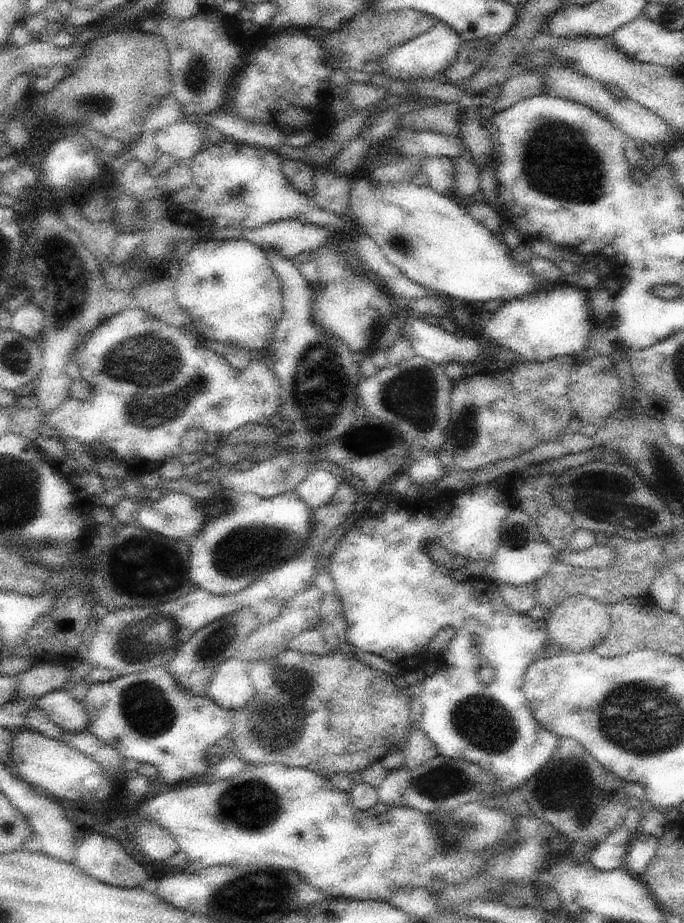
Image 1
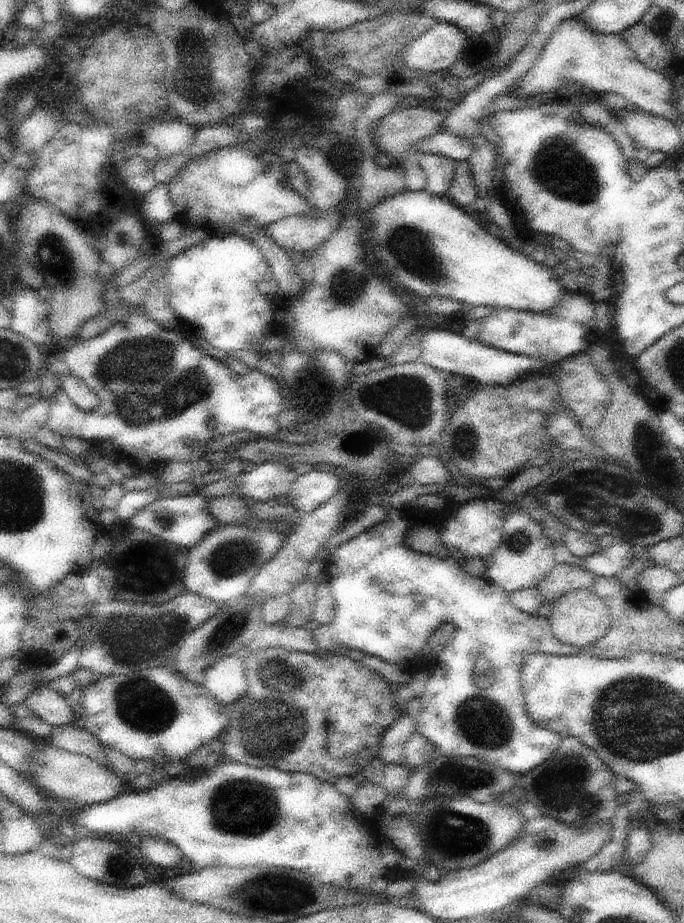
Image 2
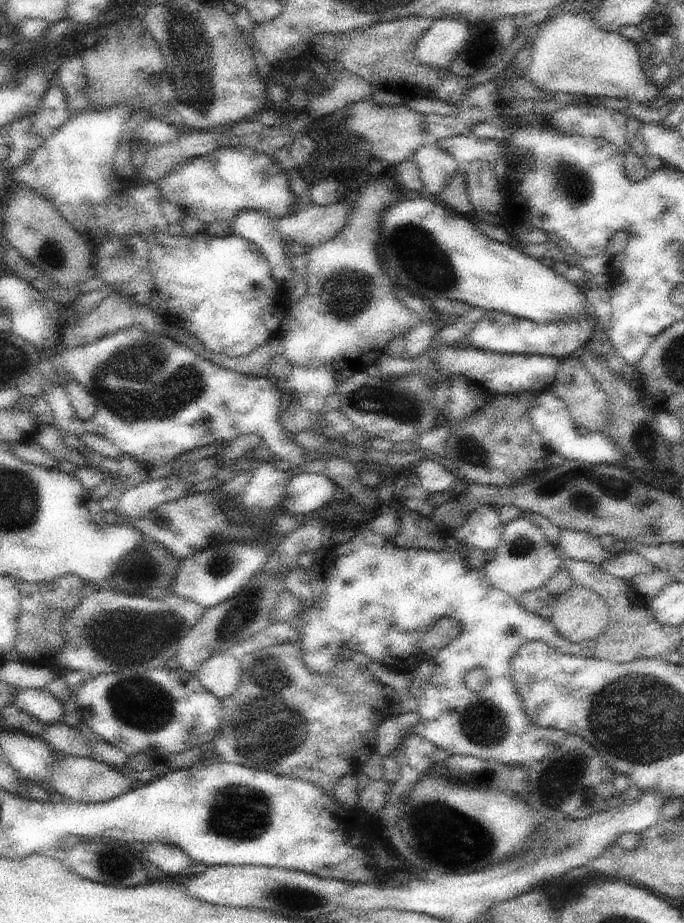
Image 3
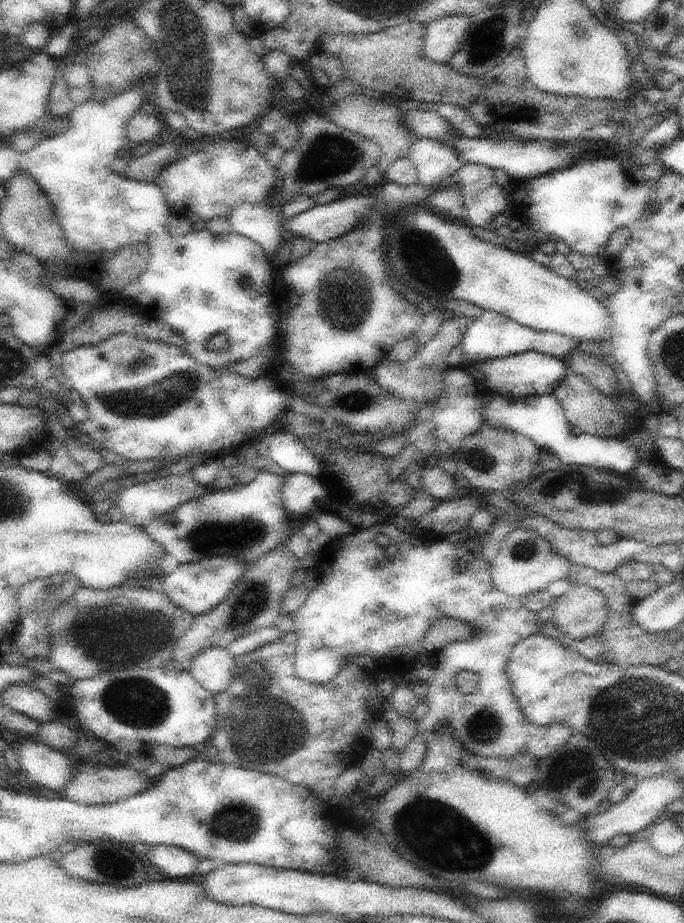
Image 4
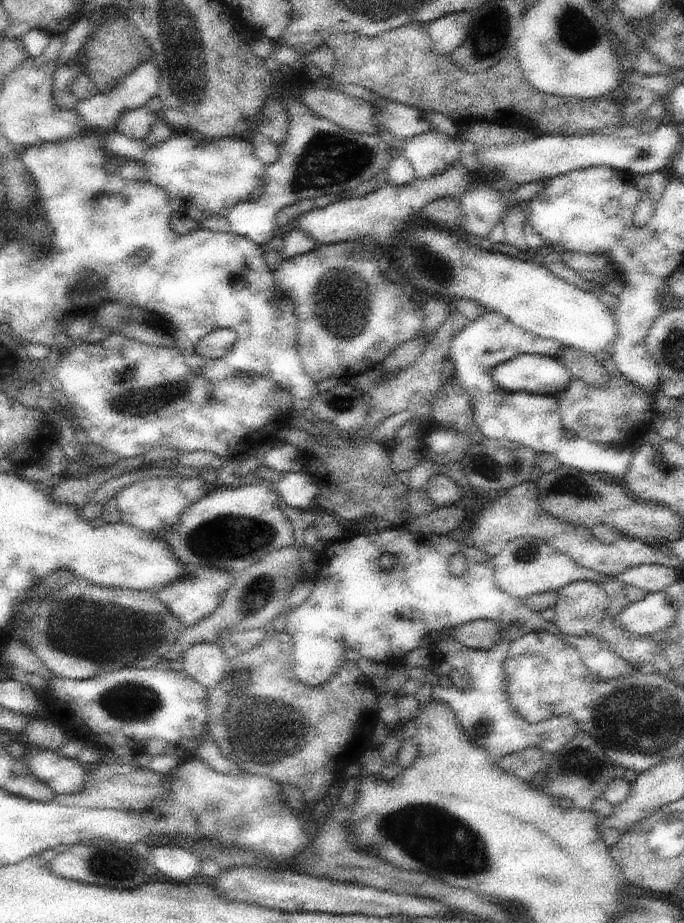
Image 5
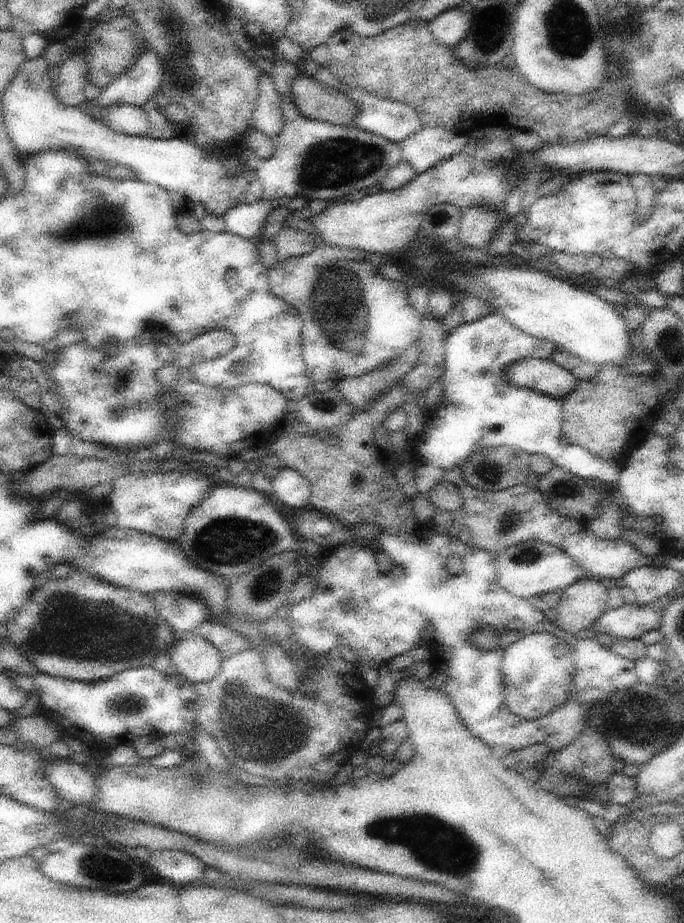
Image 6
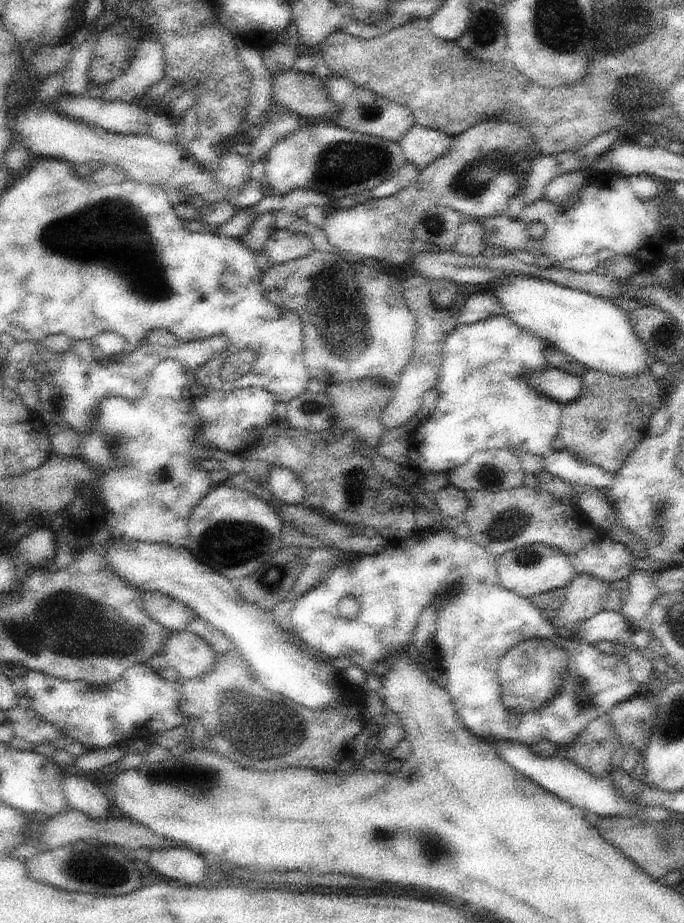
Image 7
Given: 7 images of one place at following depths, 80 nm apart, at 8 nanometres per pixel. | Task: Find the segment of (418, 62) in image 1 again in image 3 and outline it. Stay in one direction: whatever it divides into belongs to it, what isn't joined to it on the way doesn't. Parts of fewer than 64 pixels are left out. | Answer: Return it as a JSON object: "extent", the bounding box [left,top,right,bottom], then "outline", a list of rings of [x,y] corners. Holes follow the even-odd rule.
{"extent":[416,16,469,69],"outline":[[[464,16],[436,19],[416,47],[419,63],[439,69],[449,67],[463,51],[469,26]]]}

